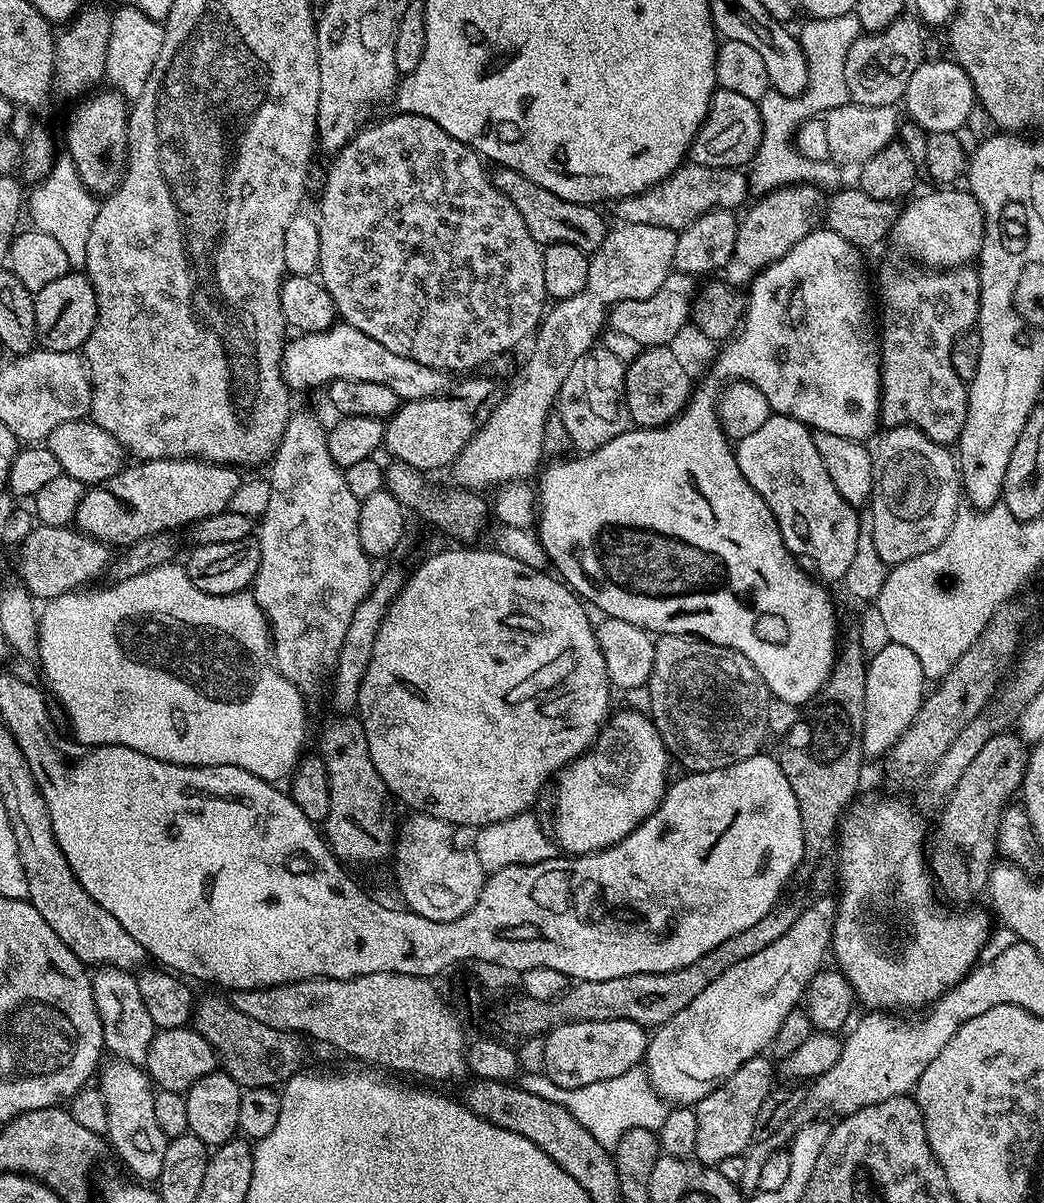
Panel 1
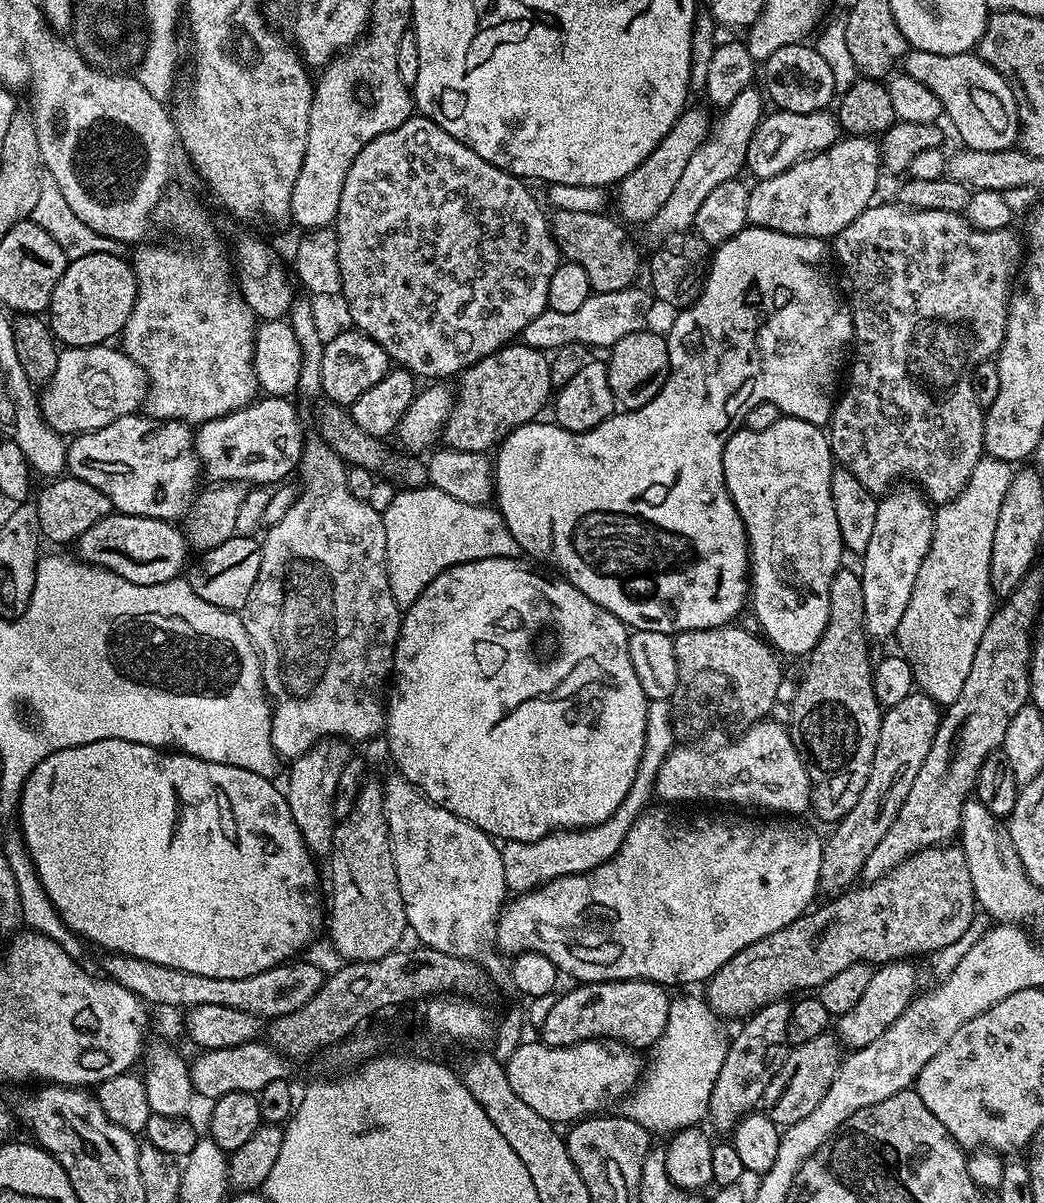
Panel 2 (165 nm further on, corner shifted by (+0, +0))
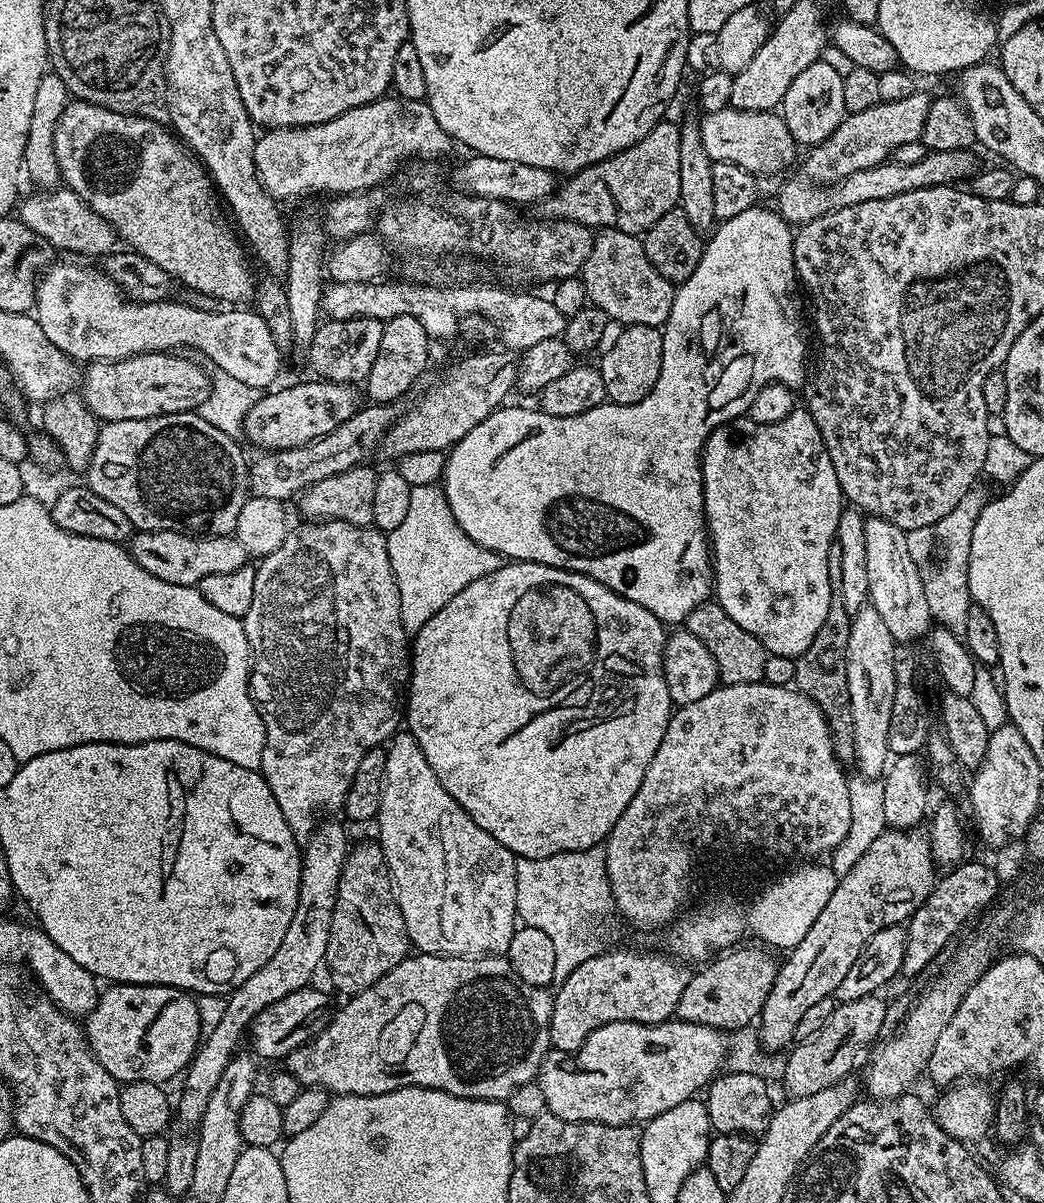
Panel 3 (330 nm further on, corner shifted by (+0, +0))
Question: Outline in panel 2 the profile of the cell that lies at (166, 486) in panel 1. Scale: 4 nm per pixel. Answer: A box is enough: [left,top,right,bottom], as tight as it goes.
[194,395,306,486]

